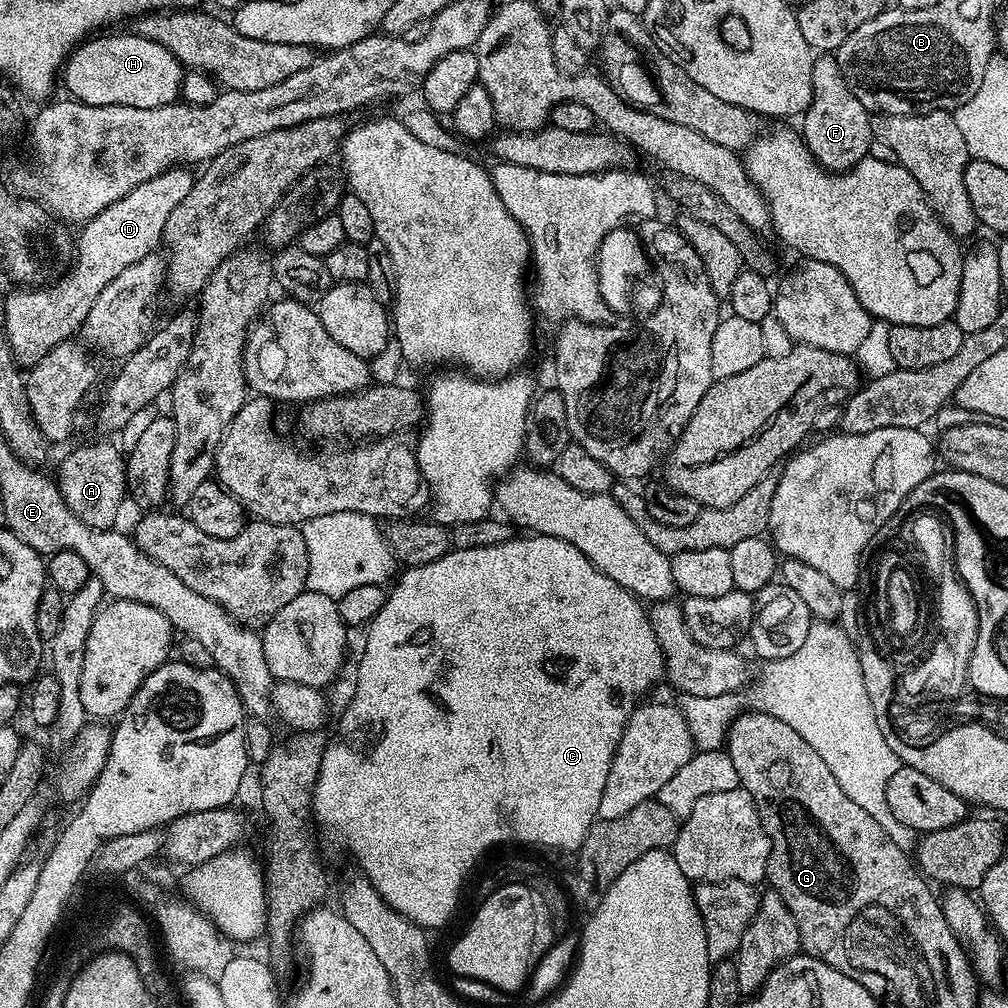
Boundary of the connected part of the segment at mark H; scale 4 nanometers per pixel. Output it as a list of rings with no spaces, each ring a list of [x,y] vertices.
[[[135,32],[118,34],[116,36],[96,36],[78,44],[69,53],[62,69],[67,92],[73,99],[86,105],[122,105],[139,109],[153,109],[154,106],[164,106],[175,103],[183,89],[184,67],[180,60],[152,39],[142,38]]]

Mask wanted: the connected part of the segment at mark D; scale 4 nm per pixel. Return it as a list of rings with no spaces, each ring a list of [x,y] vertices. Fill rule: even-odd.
[[[184,166],[165,168],[157,176],[142,182],[142,186],[130,190],[130,194],[126,194],[118,202],[106,206],[106,210],[102,210],[92,220],[87,221],[79,229],[79,232],[81,231],[80,237],[77,240],[75,237],[74,256],[76,252],[76,265],[69,270],[68,276],[62,277],[63,275],[61,275],[43,286],[17,287],[15,289],[17,292],[12,292],[5,298],[2,311],[5,314],[6,338],[8,345],[12,347],[12,354],[17,365],[34,365],[51,348],[75,337],[72,335],[75,332],[77,335],[83,329],[86,314],[90,314],[90,306],[94,306],[98,294],[102,294],[102,290],[106,290],[108,283],[114,278],[118,278],[118,274],[122,274],[122,270],[126,270],[126,266],[134,266],[134,262],[146,258],[151,252],[155,252],[161,247],[166,218],[170,218],[174,206],[178,206],[178,202],[182,202],[182,198],[186,198],[186,194],[190,194],[192,189],[194,176],[193,173],[188,173],[188,170]]]

